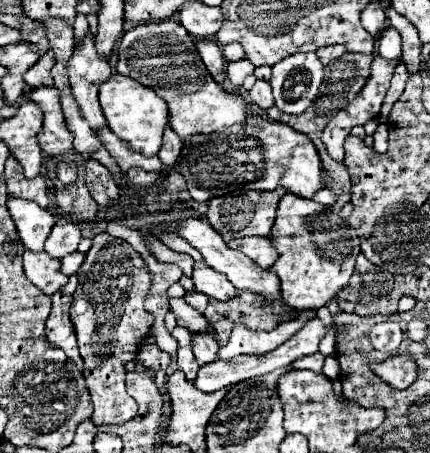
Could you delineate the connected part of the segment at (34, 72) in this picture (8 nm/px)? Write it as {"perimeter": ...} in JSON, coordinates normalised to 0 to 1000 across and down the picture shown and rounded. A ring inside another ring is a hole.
{"perimeter":[[[112,110],[102,124],[93,124],[93,132],[56,163],[56,181],[70,194],[88,194],[88,190],[121,190],[121,168],[116,155],[126,146],[126,115]]]}

